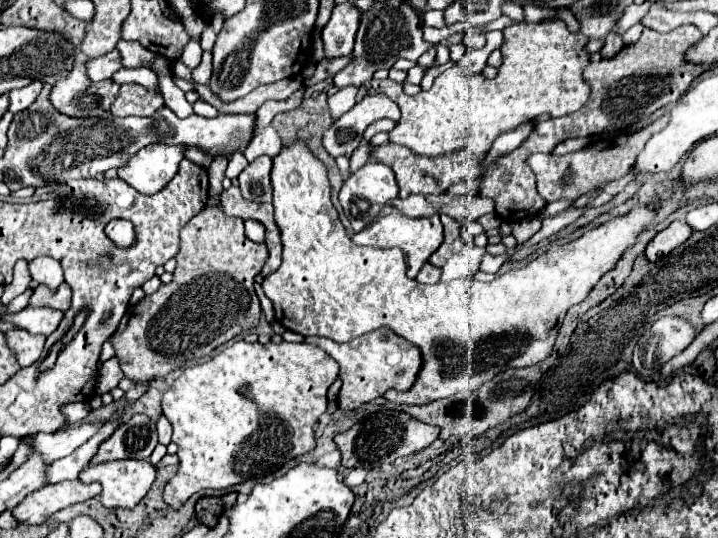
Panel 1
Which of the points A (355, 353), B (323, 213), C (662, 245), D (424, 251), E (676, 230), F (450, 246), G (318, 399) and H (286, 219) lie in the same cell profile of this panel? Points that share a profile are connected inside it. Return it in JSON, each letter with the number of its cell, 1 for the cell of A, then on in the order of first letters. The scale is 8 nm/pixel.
{"A":1,"B":2,"C":3,"D":4,"E":3,"F":5,"G":6,"H":2}

